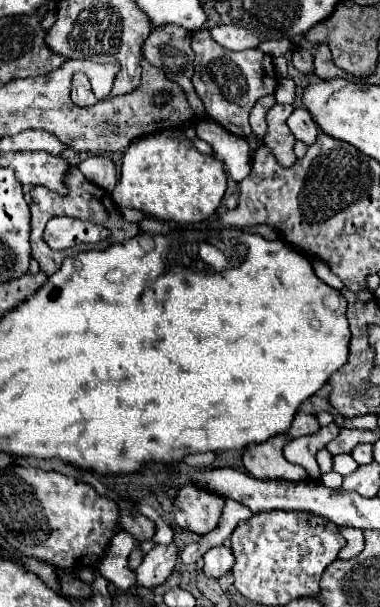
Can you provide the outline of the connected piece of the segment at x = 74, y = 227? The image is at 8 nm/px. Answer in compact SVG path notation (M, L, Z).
M66 216L50 219L45 229L45 242L51 246L52 250L66 250L80 242L96 244L106 240L108 236L110 236L110 230L100 224L82 222L82 220L66 218Z

